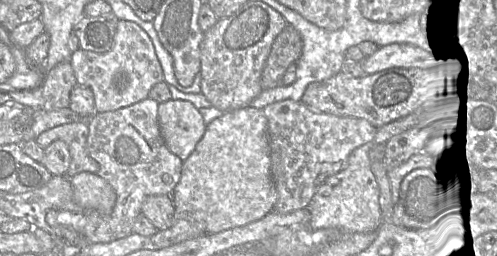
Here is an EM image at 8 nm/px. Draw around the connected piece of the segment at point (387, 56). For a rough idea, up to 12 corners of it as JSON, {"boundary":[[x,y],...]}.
{"boundary":[[411,43],[379,47],[364,57],[366,74],[392,67],[429,66]]}

